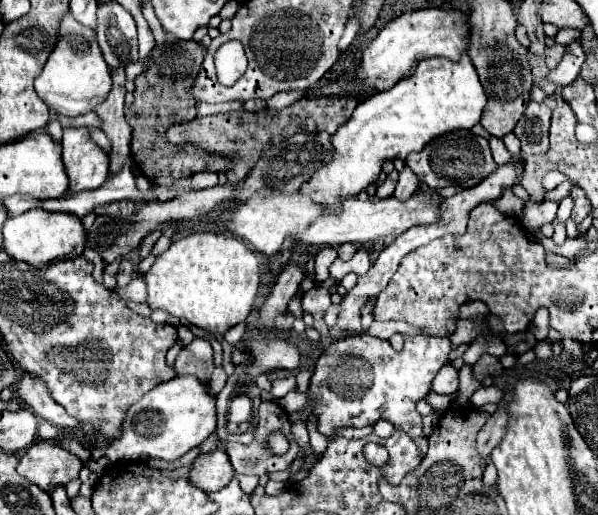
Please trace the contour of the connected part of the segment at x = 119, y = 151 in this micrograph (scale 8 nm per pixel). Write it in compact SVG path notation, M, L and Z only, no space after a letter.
M114 69L112 71L112 91L106 97L104 103L100 103L94 111L100 115L102 119L102 131L108 135L108 139L112 141L112 155L110 155L110 175L118 173L120 167L124 165L126 157L130 155L130 135L132 129L128 125L128 121L124 119L124 81L126 81L126 73L124 69Z

